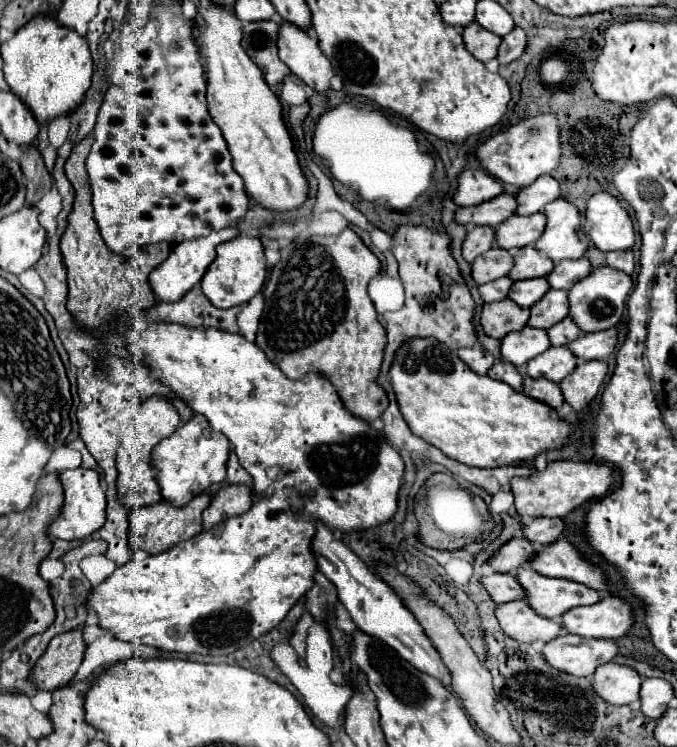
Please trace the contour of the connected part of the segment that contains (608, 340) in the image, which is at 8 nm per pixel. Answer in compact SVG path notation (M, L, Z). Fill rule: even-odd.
M615 328L581 334L577 340L567 344L567 348L577 356L577 360L605 360L615 352L615 346L617 346Z

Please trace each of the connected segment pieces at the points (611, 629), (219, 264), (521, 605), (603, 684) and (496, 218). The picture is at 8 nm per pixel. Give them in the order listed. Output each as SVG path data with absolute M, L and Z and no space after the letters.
M607 596L591 606L571 608L561 616L563 630L579 634L583 638L617 640L629 632L631 624L631 606L625 600L613 596Z
M237 236L231 242L219 244L217 258L205 272L201 280L201 288L215 308L235 308L247 304L257 292L261 292L265 278L267 278L267 262L265 262L261 240Z
M513 600L495 608L495 618L503 632L517 642L549 642L563 630L557 620L547 620L535 614L525 600Z
M603 664L593 674L593 690L597 696L603 696L607 704L627 706L639 700L639 674L629 666L619 664Z
M499 194L493 200L487 200L477 206L469 208L457 208L455 222L461 226L473 224L473 226L489 226L497 228L503 220L511 218L515 212L515 198L511 194Z

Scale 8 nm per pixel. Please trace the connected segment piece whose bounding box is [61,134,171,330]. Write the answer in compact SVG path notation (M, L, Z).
M87 134L79 144L75 144L71 156L65 164L65 174L73 188L77 190L77 198L73 204L73 212L69 216L69 224L65 234L61 236L61 254L63 262L69 272L69 312L83 324L85 328L93 330L105 330L105 324L109 316L117 314L119 310L129 308L149 308L155 302L155 294L151 292L151 286L147 284L151 270L155 270L167 256L169 256L169 244L149 244L147 248L141 248L137 256L123 258L119 254L113 254L93 220L93 206L91 206L91 188L85 172L83 158L89 154L89 148L93 144L93 134Z

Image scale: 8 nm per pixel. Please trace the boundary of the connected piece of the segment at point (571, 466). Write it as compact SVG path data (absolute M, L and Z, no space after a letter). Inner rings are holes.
M555 460L549 462L543 472L535 472L527 478L515 476L511 480L511 492L515 496L515 508L519 516L545 516L545 518L563 518L573 508L601 498L611 486L611 468L605 464L585 464L573 460Z

